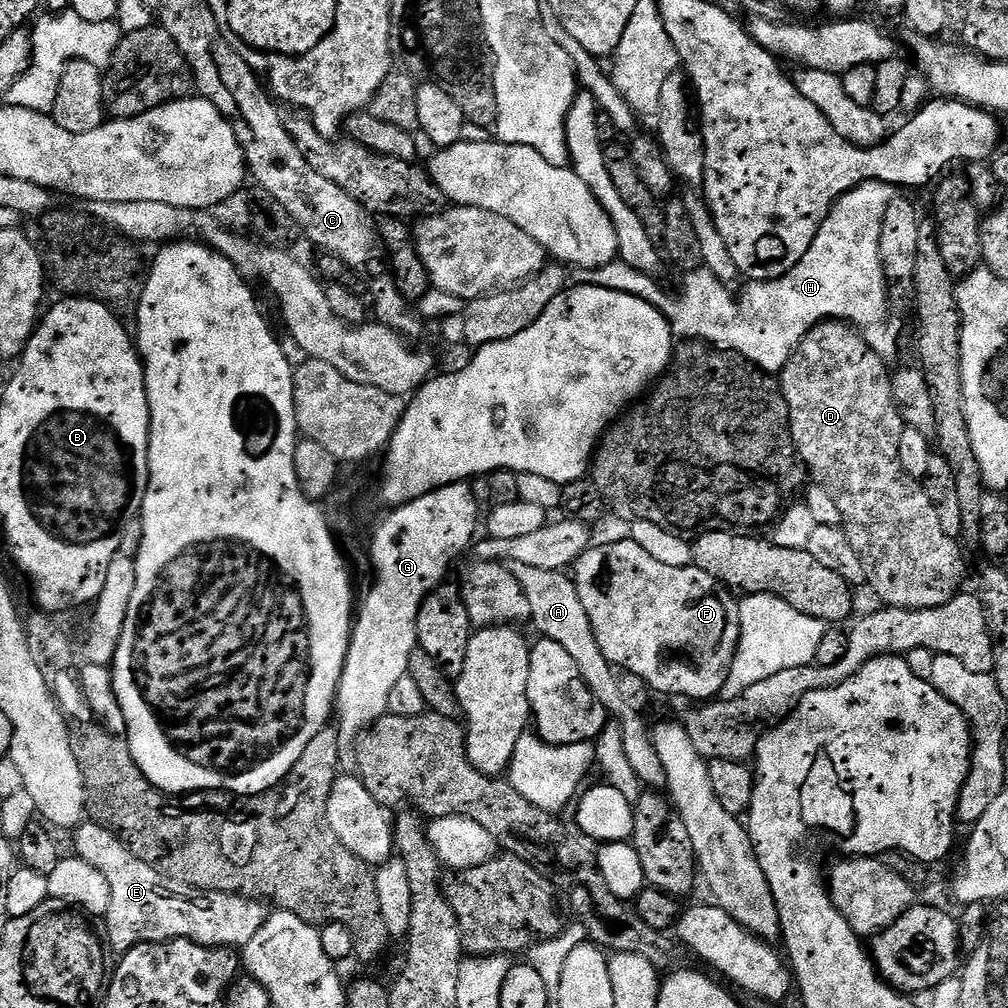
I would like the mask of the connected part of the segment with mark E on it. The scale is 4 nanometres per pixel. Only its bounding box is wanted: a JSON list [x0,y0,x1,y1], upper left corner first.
[75,822,270,954]

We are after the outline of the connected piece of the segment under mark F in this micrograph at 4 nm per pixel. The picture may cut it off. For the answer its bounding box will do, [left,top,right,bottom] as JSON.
[574,538,740,702]

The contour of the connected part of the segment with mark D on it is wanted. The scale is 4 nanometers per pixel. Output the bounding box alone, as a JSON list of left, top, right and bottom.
[778,320,966,609]

